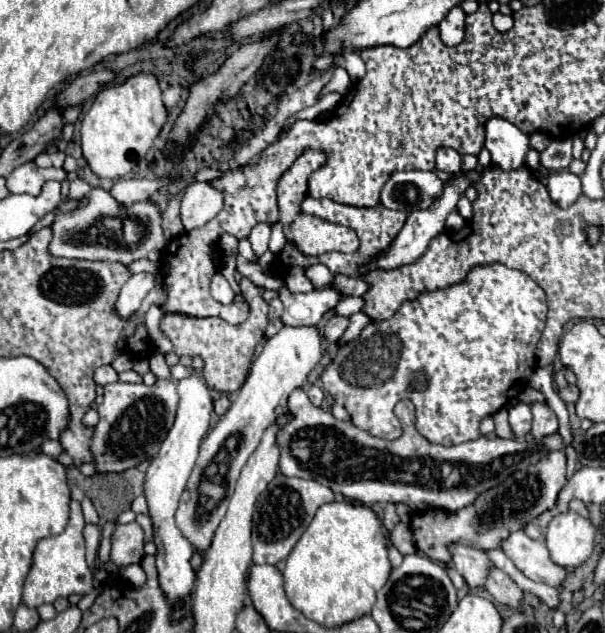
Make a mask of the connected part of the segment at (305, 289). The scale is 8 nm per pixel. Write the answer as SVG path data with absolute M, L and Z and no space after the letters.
M291 267L285 275L285 285L293 293L309 293L313 291L311 281L305 277L305 267Z

